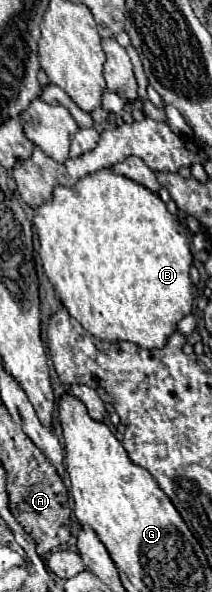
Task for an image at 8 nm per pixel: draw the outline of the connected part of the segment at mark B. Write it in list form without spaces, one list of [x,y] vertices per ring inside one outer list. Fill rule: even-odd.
[[[110,168],[80,178],[74,186],[56,186],[54,198],[36,208],[33,228],[40,241],[38,254],[54,292],[72,318],[92,336],[108,342],[132,342],[140,348],[160,348],[176,324],[192,312],[190,232],[174,220],[158,194]]]

